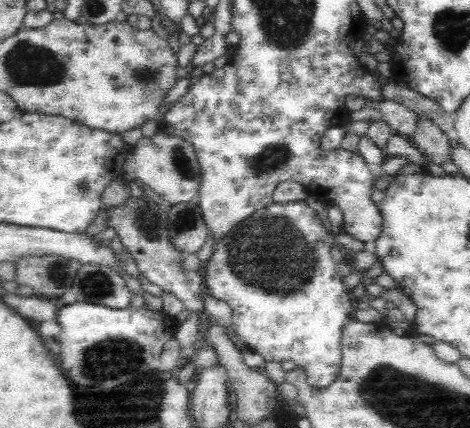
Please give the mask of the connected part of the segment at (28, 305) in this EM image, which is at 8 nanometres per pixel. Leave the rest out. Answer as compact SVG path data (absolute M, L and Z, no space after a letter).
M2 294L2 302L8 304L10 308L20 314L24 319L28 319L30 322L36 322L41 324L44 321L55 321L57 309L53 302L46 302L46 300L40 300L40 298L20 298L16 294Z

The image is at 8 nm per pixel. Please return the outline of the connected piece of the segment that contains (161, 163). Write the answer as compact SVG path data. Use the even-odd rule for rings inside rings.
M158 131L151 137L142 137L133 148L124 165L123 179L128 183L136 178L151 188L166 204L190 202L198 195L200 169L196 153L187 140Z

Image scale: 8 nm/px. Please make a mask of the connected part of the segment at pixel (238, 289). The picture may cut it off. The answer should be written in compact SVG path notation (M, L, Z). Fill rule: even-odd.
M306 199L296 200L296 202L289 202L288 204L272 203L266 208L254 212L250 218L238 224L228 236L225 236L215 246L215 250L209 258L207 265L201 270L204 277L206 294L228 304L228 307L231 309L231 327L236 331L239 339L245 342L248 350L258 353L264 361L282 363L290 360L294 362L296 369L300 369L305 373L307 384L312 385L314 388L324 388L337 378L341 364L340 340L342 328L350 321L349 314L353 311L353 300L350 297L350 290L342 285L342 275L339 273L339 266L331 255L335 240L336 236L324 228L318 213L306 203Z

